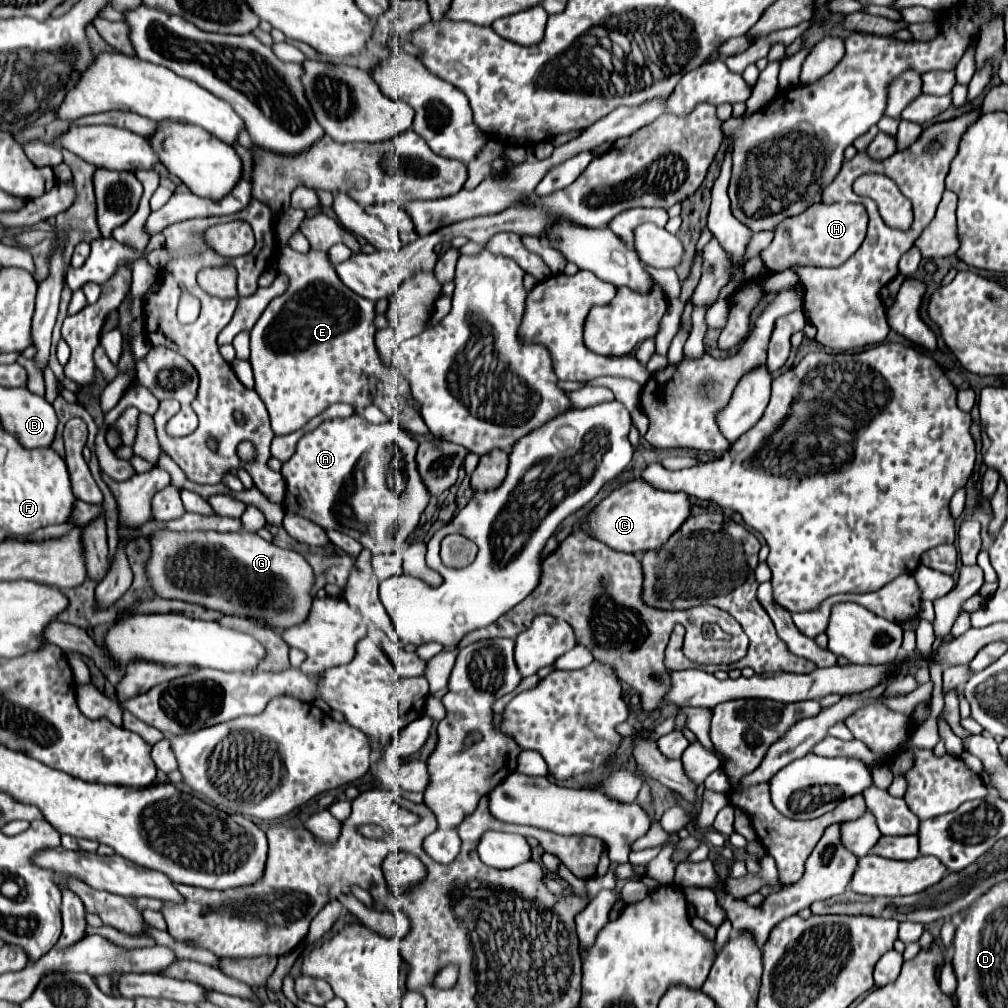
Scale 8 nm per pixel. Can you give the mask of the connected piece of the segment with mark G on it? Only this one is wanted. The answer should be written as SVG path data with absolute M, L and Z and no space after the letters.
M157 532L151 536L151 558L147 564L147 574L151 578L153 590L161 598L175 598L191 604L209 606L213 610L225 610L225 614L247 616L267 626L289 628L305 620L313 598L309 598L309 586L313 586L313 570L301 554L293 550L283 550L273 542L263 540L253 532L243 532L243 544L239 532L219 534L219 532Z

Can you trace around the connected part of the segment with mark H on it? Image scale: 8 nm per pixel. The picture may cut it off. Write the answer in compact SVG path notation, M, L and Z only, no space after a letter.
M823 204L809 206L799 216L785 218L777 228L771 244L761 250L761 260L767 276L789 270L793 266L841 266L865 240L867 234L867 210L863 204Z

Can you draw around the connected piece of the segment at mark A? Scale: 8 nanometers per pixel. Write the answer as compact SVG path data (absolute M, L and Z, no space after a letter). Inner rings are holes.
M349 416L345 420L323 422L311 434L305 434L297 444L297 452L291 460L287 460L281 468L287 480L287 496L285 496L285 512L295 512L321 528L341 530L351 538L357 538L371 554L385 554L385 552L401 552L405 540L419 524L419 516L429 502L429 492L425 490L415 464L417 442L411 434L407 434L397 422L385 424L369 424L363 416ZM403 458L403 492L395 492L389 486L389 470L393 468L393 460Z

